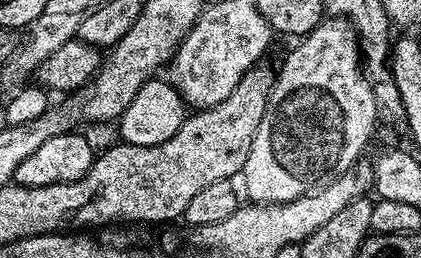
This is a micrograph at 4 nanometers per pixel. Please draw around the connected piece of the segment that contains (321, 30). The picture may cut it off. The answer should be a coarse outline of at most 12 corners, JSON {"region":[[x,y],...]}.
{"region":[[351,23],[276,71],[242,191],[294,201],[356,166],[378,124]]}

